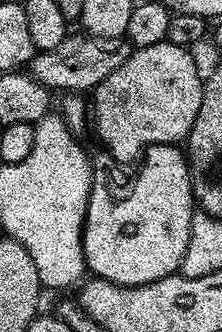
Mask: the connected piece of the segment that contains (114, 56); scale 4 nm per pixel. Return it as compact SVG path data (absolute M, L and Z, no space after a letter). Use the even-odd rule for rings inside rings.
M72 31L62 39L62 43L58 43L58 47L33 53L26 69L34 80L45 85L50 91L68 89L64 91L72 95L84 95L100 85L102 79L106 79L106 75L118 71L118 67L126 63L132 50L133 46L124 39L89 37L83 31Z

